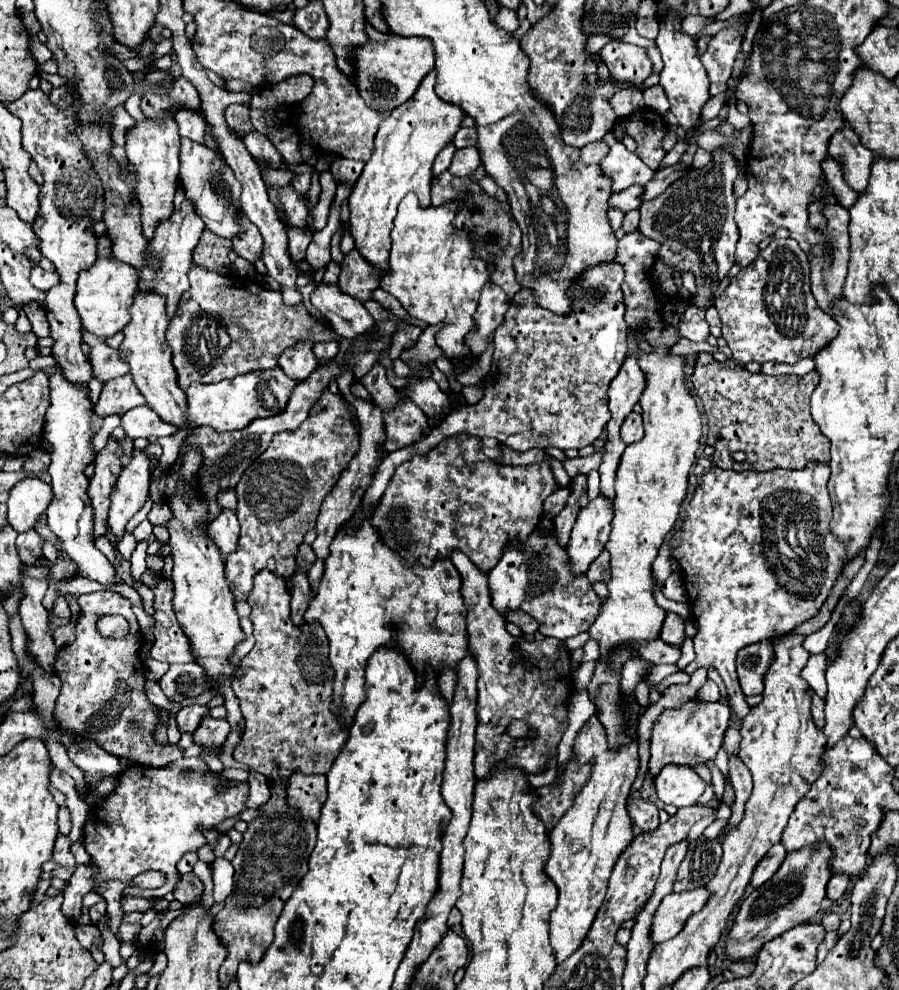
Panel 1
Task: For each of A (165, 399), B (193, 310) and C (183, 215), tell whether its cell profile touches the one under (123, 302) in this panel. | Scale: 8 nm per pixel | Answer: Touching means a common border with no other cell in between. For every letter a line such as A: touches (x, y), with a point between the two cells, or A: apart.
A: touches (128, 311)
B: apart
C: touches (138, 280)

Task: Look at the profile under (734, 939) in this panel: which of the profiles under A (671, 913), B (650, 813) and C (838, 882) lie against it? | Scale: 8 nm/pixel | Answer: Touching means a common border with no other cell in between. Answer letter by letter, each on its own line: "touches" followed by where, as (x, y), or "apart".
A: apart
B: apart
C: touches (827, 884)

